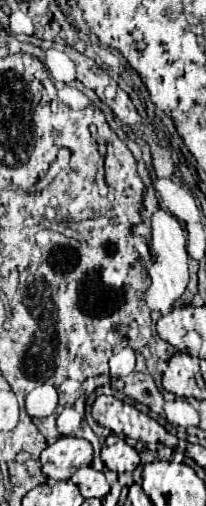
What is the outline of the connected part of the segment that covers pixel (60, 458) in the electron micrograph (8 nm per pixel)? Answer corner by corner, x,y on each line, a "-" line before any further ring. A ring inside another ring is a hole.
59,437
41,453
43,475
49,479
69,479
79,467
91,465
94,449
89,441
77,437

